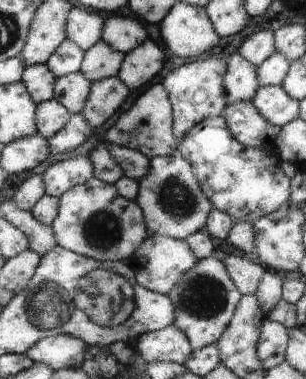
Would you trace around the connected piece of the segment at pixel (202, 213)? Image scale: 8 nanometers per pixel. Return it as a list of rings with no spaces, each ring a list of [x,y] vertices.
[[[179,152],[175,155],[152,159],[149,178],[144,179],[137,203],[145,209],[146,224],[151,235],[171,236],[186,240],[191,234],[204,230],[208,215],[213,212],[213,203],[201,191],[192,165]]]

